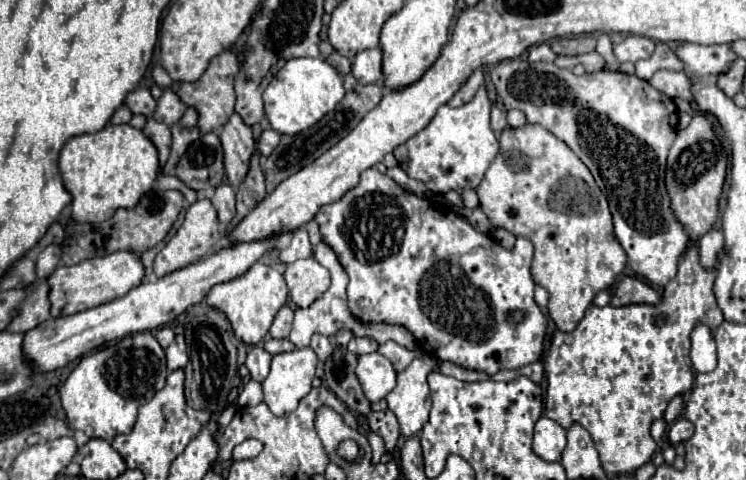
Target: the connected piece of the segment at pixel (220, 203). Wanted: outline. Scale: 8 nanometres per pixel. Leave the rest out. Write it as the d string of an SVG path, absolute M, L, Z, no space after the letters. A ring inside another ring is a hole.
M227 184L217 186L215 196L211 198L211 202L213 202L213 206L219 214L219 222L223 226L227 226L235 216L235 192L233 192L233 188L227 186Z

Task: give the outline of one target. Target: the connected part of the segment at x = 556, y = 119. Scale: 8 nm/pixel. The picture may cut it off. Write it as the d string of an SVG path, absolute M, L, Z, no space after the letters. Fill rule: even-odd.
M513 58L513 60L503 60L499 62L497 66L491 68L491 82L495 84L497 88L497 94L499 98L503 100L505 108L511 110L511 108L517 108L521 110L525 116L527 116L527 122L531 124L541 124L543 128L547 128L549 132L553 132L557 138L561 138L579 158L581 162L591 170L597 186L601 188L601 192L609 198L609 210L611 210L611 216L613 216L613 226L615 226L615 238L619 240L619 244L623 246L623 250L627 252L629 256L629 266L635 274L639 276L645 276L649 282L653 284L659 284L659 286L665 286L675 274L677 274L677 262L681 258L681 254L685 252L689 240L687 240L687 234L683 232L681 224L677 224L671 208L669 208L669 196L665 192L665 158L667 158L667 150L671 148L675 136L677 136L677 108L673 104L671 98L667 96L661 96L661 92L657 92L649 82L637 78L637 76L629 76L629 74L623 74L623 72L609 72L609 70L599 70L599 72L593 72L593 74L583 74L583 76L575 76L571 70L563 70L563 68L557 68L555 64L547 64L547 62L523 62L519 58Z

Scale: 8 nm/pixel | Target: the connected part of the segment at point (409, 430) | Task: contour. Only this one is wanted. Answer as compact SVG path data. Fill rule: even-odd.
M425 354L423 358L415 358L403 372L397 374L397 386L385 398L389 410L399 422L399 448L407 438L417 434L429 418L431 400L427 374L431 370L437 370L437 360L433 356Z

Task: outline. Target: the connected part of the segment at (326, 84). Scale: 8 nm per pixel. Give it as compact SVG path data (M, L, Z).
M291 58L277 72L263 92L265 116L269 126L279 134L297 134L311 128L343 98L343 80L323 58Z

